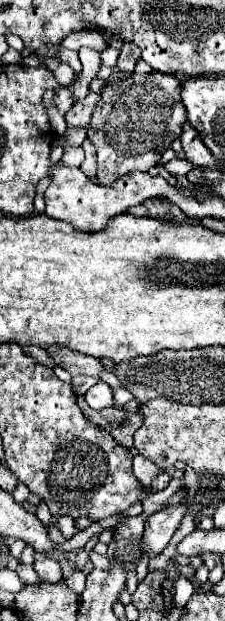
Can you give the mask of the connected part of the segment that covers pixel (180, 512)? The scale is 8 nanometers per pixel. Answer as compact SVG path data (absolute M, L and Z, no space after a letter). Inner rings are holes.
M181 503L167 507L163 511L153 513L147 523L145 523L145 533L143 533L143 543L147 549L147 555L136 565L138 582L141 582L148 573L149 561L153 555L159 555L171 541L173 533L177 531L181 519L187 515L191 509L191 503Z

